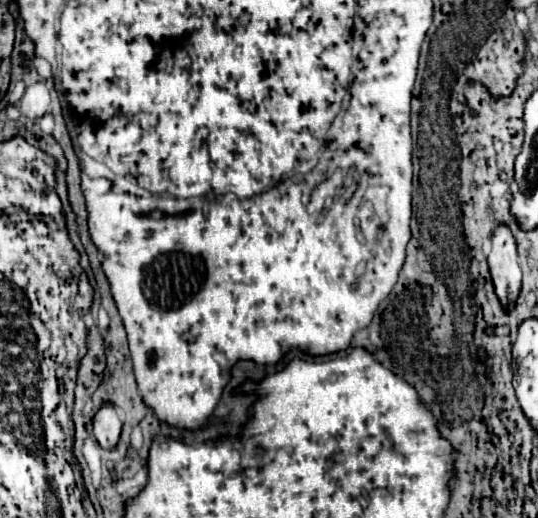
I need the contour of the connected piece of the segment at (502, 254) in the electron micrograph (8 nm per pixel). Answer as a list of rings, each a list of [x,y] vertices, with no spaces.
[[[499,223],[491,233],[493,249],[489,253],[489,269],[501,303],[513,303],[521,287],[521,267],[517,259],[517,243],[509,225]]]

